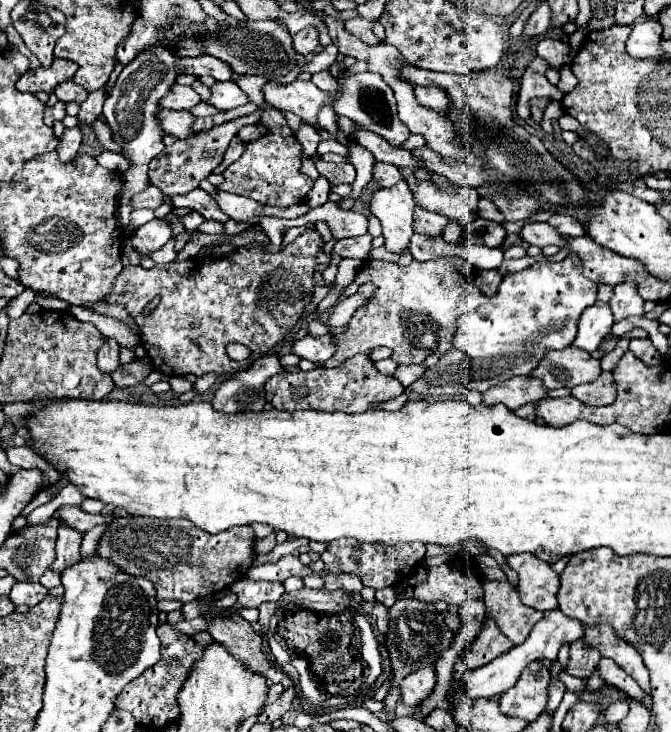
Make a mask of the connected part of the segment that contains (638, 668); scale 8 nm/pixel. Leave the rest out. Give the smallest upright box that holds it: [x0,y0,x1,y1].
[584,624,650,694]

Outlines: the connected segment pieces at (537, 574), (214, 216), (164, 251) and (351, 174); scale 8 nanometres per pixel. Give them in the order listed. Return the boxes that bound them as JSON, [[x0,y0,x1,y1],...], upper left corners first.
[[508,554,560,612],[170,188,230,224],[152,238,177,264],[316,154,356,186]]

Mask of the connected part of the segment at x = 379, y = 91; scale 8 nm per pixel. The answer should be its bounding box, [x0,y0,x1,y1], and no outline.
[328,62,410,148]

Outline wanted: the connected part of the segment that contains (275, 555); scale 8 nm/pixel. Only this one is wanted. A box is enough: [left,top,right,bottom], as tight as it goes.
[256,538,309,565]

